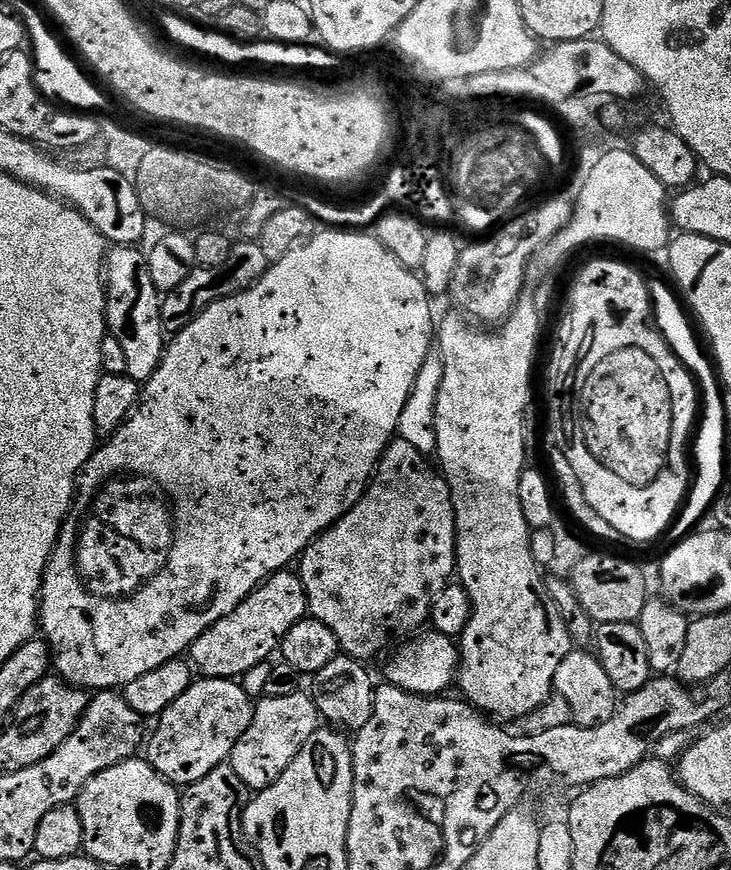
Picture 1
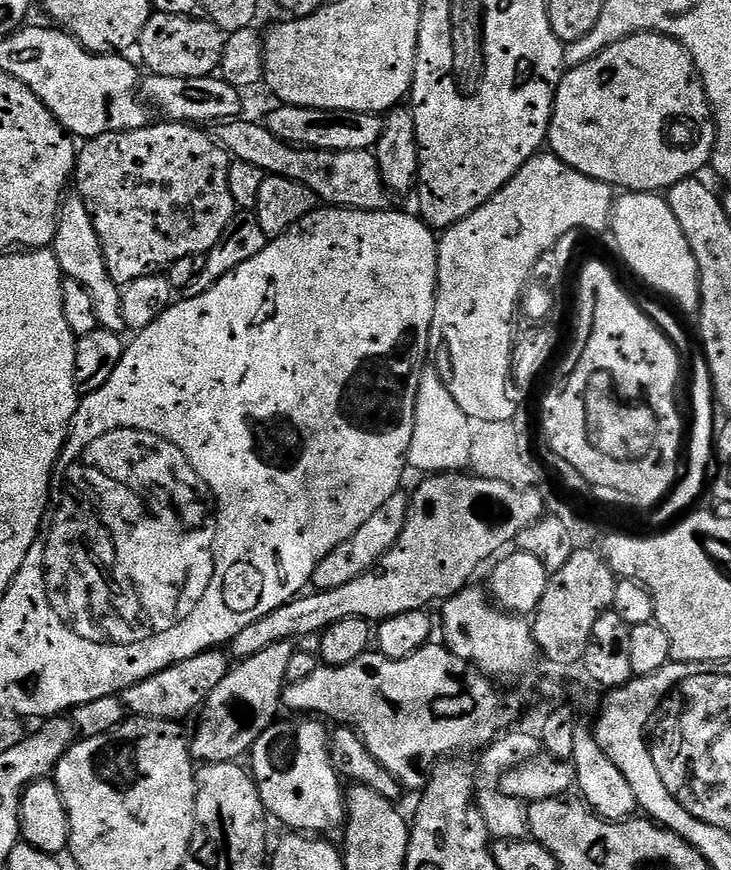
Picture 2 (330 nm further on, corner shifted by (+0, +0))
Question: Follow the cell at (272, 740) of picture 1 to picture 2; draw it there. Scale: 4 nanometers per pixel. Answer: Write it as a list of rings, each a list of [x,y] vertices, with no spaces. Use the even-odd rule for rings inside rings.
[[[296,714],[288,718],[292,720],[284,719],[277,719],[275,724],[271,724],[256,739],[250,753],[250,771],[264,803],[264,811],[273,821],[281,820],[293,833],[332,834],[328,832],[334,831],[336,827],[337,831],[345,823],[346,796],[342,788],[340,792],[341,773],[332,762],[329,725],[311,714]]]

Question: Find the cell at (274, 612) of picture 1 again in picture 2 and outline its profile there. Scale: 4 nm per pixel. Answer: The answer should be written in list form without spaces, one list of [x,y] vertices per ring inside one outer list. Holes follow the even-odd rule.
[[[213,650],[203,652],[194,658],[186,658],[177,664],[171,664],[166,670],[130,686],[123,692],[122,699],[125,709],[133,717],[145,716],[155,720],[187,721],[187,716],[203,708],[206,698],[214,694],[218,682],[226,678],[230,671],[229,657],[223,656],[223,651]],[[228,659],[228,660],[227,660]]]

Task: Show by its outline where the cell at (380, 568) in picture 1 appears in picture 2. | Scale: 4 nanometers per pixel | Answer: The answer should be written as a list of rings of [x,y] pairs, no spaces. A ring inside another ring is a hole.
[[[404,490],[396,492],[390,498],[390,502],[384,503],[366,521],[366,526],[362,526],[362,530],[358,530],[358,534],[354,534],[349,540],[342,542],[342,546],[338,546],[333,552],[326,554],[326,558],[322,558],[322,562],[318,562],[318,566],[312,575],[311,587],[318,592],[334,590],[338,586],[346,586],[363,572],[368,572],[379,562],[380,557],[384,556],[396,545],[408,522],[409,511],[409,493]]]

